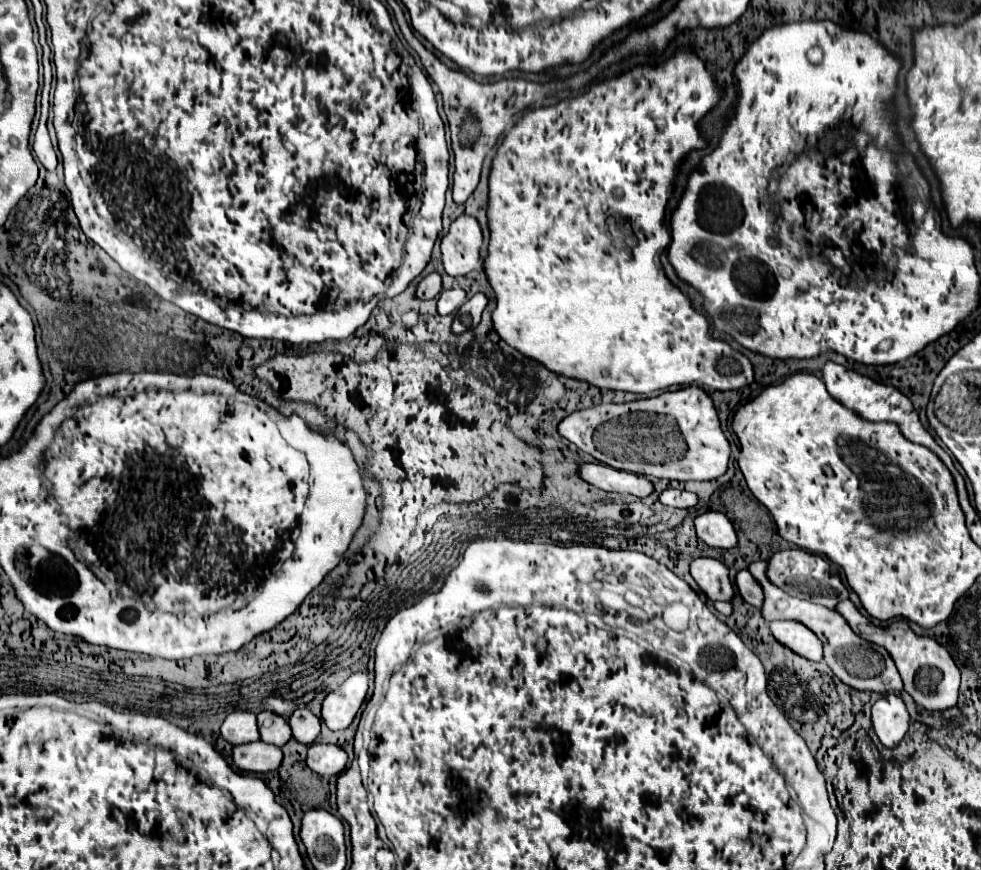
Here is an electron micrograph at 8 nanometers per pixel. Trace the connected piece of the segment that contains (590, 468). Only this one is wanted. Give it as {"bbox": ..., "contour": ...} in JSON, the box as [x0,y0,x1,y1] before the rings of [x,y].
{"bbox":[578,464,654,498],"contour":[[[580,464],[578,476],[584,482],[588,482],[600,490],[632,494],[638,498],[646,498],[654,490],[652,482],[648,478],[636,476],[636,474],[624,472],[624,470],[612,470],[610,466],[604,466],[604,464]]]}

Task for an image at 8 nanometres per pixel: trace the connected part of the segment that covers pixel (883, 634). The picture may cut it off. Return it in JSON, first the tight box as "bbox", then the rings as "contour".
{"bbox":[834,600,960,712],"contour":[[[842,600],[834,610],[840,612],[844,620],[848,620],[848,624],[854,628],[856,634],[860,634],[864,640],[872,644],[880,644],[892,656],[902,676],[904,690],[916,700],[918,706],[922,706],[928,712],[942,712],[956,706],[960,688],[960,670],[956,668],[952,656],[944,646],[940,646],[936,640],[928,636],[916,636],[910,630],[908,622],[894,622],[892,626],[876,626],[868,620],[868,616],[860,614],[850,600]]]}

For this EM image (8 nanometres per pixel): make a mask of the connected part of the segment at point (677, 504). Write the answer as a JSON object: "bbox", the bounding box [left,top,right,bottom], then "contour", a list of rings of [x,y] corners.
{"bbox":[658,488,698,508],"contour":[[[668,488],[668,490],[660,492],[658,500],[660,500],[660,504],[672,506],[672,508],[694,508],[698,502],[698,496],[692,492],[686,492],[686,490]]]}

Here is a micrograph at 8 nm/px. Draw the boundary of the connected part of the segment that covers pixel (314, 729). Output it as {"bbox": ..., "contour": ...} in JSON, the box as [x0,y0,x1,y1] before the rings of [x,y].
{"bbox":[288,708,320,746],"contour":[[[308,708],[294,710],[288,718],[288,724],[292,728],[292,738],[306,746],[310,746],[320,734],[320,718],[316,718]]]}

